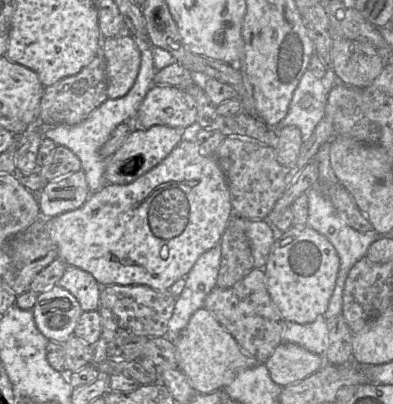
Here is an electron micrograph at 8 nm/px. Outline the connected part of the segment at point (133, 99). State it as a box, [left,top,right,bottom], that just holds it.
[42,32,156,193]

